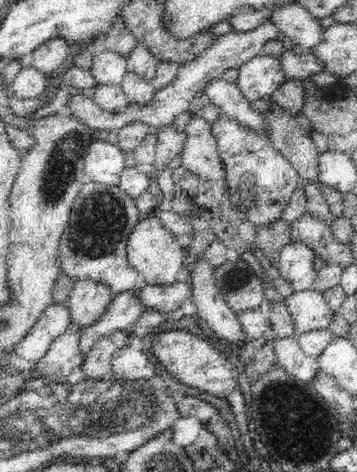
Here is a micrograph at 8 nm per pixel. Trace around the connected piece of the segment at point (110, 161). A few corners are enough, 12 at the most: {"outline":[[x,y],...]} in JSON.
{"outline":[[98,137],[84,161],[87,180],[117,185],[125,168],[118,145]]}

